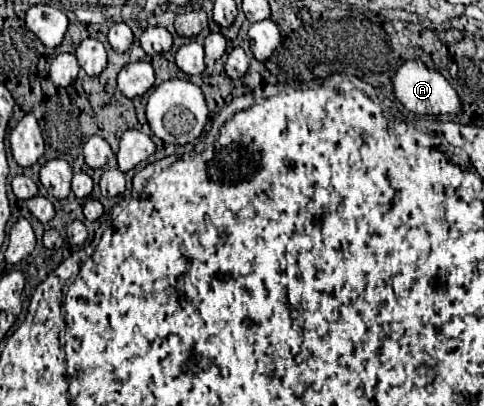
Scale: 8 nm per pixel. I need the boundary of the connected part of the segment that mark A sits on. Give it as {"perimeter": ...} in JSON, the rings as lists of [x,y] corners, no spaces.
{"perimeter":[[[403,60],[403,64],[393,74],[393,94],[409,112],[421,116],[439,116],[439,114],[459,116],[463,112],[463,100],[459,98],[455,88],[443,78],[441,72],[427,68],[421,60]]]}

